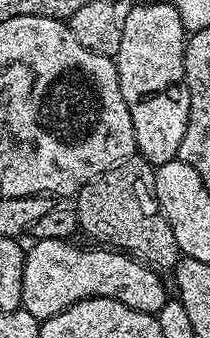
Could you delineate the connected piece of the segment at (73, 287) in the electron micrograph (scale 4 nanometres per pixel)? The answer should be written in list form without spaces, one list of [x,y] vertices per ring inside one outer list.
[[[37,240],[31,250],[29,247],[25,251],[21,309],[32,317],[51,318],[85,298],[120,300],[120,304],[128,304],[128,308],[153,315],[157,315],[158,309],[166,303],[168,291],[159,271],[128,254],[109,248],[81,250],[74,244],[70,240]]]

